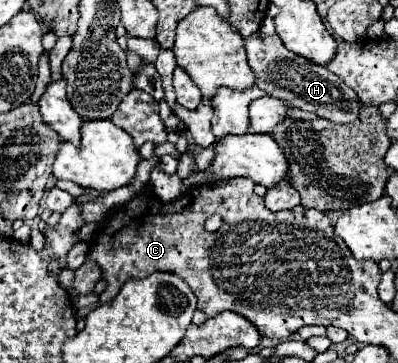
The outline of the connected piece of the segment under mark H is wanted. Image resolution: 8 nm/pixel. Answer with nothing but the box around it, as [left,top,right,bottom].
[245,33,361,125]

